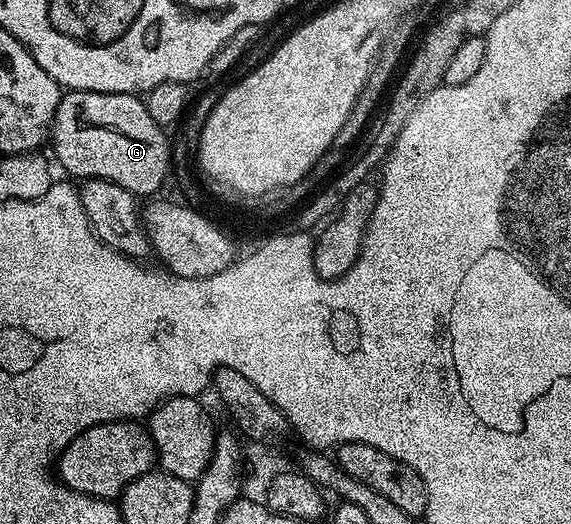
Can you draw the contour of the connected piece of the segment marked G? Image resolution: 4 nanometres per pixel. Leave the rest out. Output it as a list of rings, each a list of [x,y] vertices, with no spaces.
[[[67,91],[59,98],[55,119],[51,123],[50,144],[55,144],[54,160],[67,173],[78,179],[96,177],[117,183],[136,198],[150,198],[163,185],[171,163],[171,146],[164,126],[153,123],[146,104],[133,93],[84,93]]]

